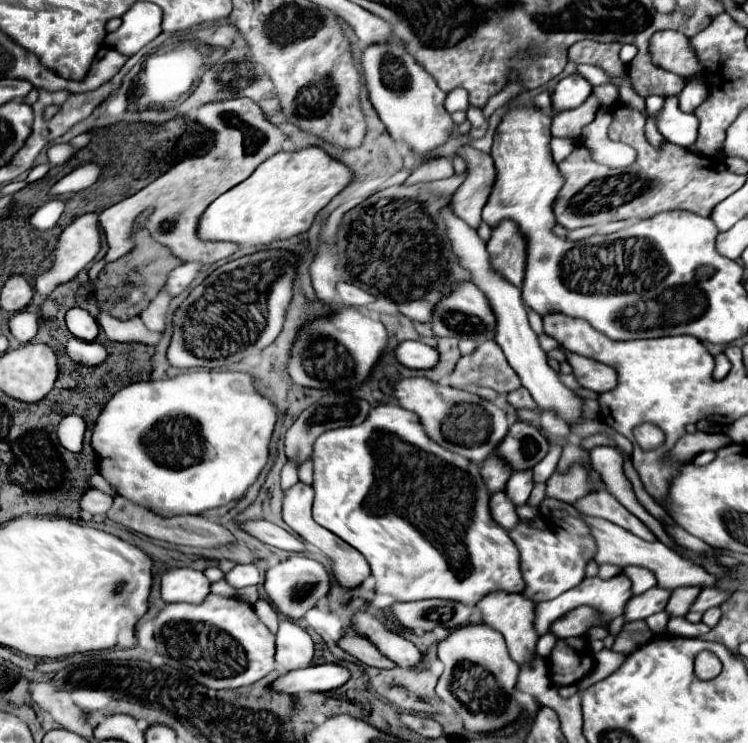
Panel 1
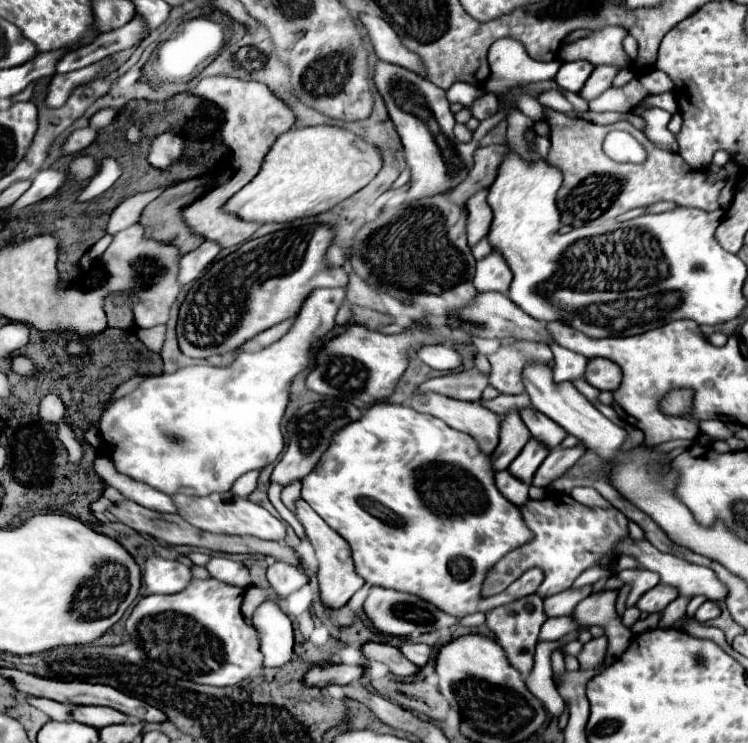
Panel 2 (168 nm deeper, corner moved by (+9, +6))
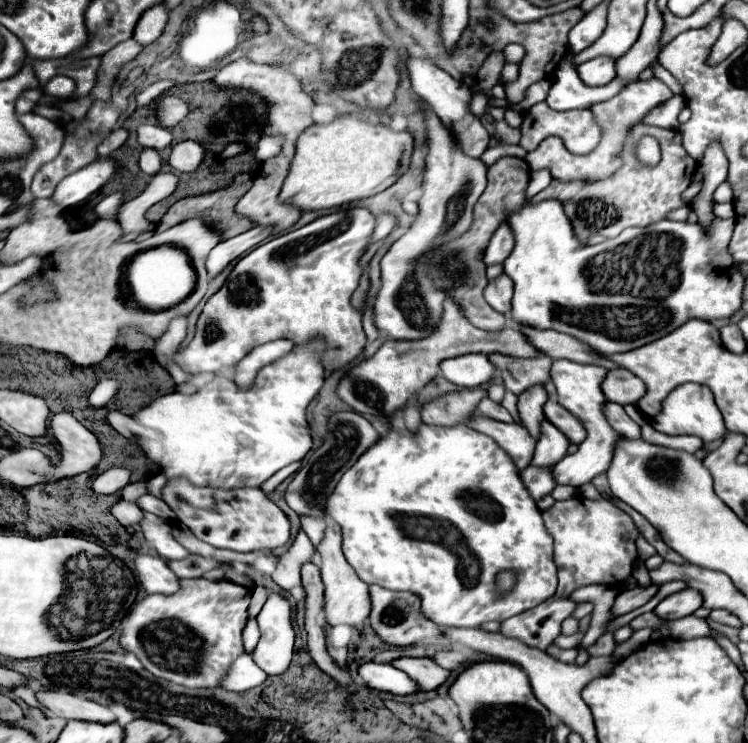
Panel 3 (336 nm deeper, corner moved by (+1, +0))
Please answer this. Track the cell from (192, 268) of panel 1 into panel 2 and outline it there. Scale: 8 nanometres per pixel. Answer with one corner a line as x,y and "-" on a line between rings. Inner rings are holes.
204,241
198,249
186,253
178,263
178,283
192,283
204,275
204,271
214,263
220,247
212,241

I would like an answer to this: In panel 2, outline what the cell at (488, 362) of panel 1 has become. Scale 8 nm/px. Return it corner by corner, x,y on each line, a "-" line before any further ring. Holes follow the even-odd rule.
476,367
460,371
460,373
448,373
444,377
428,379
418,389
420,391
434,391
446,397
464,399
464,401
476,401
480,399
484,387
488,385
488,375
476,371

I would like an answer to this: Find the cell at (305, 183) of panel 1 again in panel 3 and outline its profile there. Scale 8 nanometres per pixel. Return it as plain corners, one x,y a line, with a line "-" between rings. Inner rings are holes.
338,115
326,125
314,123
296,141
296,155
280,191
280,201
316,211
376,195
396,181
406,145
414,145
414,133
408,129
392,131
382,123
372,125
354,115

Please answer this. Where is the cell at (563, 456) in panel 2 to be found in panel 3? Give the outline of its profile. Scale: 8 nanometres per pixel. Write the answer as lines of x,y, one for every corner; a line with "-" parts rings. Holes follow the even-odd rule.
568,359
552,361
550,377
552,377
552,383
556,385
556,391
558,391
558,403
564,405
572,415
576,415
588,431
588,437
584,439
584,443
578,445
578,451
574,455
566,455
562,461
556,463
554,477
556,477
558,485
582,487
582,485
590,483
594,477
606,473
612,463
614,447
620,441
620,433
610,427
610,423
604,415
606,397
604,397
600,385
606,379
606,373
608,371
604,367
596,367
596,365
582,365
582,363
574,363

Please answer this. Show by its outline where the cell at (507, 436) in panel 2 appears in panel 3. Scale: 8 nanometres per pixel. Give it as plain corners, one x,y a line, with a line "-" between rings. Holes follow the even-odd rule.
544,385
530,387
530,389
526,389
526,393
522,393
518,397
518,413
520,413
522,425
530,431
532,437
540,435
540,423
544,417
542,407
544,407
546,399
548,399
548,395
546,395

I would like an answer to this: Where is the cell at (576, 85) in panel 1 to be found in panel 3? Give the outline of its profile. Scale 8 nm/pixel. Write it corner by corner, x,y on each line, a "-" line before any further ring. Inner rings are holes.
596,57
596,59
590,59
582,65
578,65
578,73
580,73
580,79
594,87
594,85
606,85
610,83
616,73
614,73
614,63
616,59
614,57

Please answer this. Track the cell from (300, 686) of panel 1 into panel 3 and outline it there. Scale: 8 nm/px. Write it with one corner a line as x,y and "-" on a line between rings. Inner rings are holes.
364,663
358,669
358,673
364,679
364,683
376,691
384,691
384,693
392,693
392,695
414,695
420,691
416,681
412,681
404,671
400,671
388,663
382,663
382,665

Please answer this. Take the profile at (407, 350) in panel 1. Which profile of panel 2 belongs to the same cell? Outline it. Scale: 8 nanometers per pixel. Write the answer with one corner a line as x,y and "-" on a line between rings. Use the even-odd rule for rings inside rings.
422,345
416,349
416,355
428,367
440,369
440,371
450,371
460,365
460,355
446,345

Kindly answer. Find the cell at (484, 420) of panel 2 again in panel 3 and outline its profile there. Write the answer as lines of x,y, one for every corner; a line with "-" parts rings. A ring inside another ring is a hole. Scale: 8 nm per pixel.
476,417
474,421
466,421
472,429
492,437
516,463
518,471
524,471
534,455
536,439
516,423
498,423
488,417

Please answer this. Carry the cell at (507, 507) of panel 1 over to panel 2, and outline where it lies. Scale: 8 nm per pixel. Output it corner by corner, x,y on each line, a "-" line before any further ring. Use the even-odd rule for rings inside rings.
498,471
494,481
496,481
498,491
506,499
510,499
510,503
514,503
516,507
522,507
528,501
528,485
524,485
518,479
514,479
508,471

